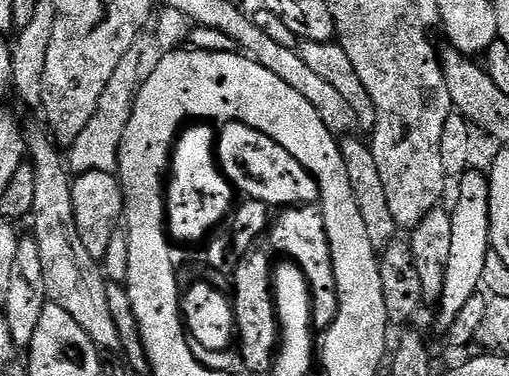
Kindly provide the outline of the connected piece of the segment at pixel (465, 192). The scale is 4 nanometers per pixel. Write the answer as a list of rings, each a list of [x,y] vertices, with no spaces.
[[[472,167],[458,178],[459,194],[455,197],[455,206],[450,206],[449,212],[453,223],[453,243],[449,250],[449,267],[445,267],[445,287],[441,299],[437,303],[439,309],[440,330],[446,331],[457,319],[461,307],[465,307],[466,301],[473,299],[475,293],[480,292],[485,275],[485,259],[493,252],[491,248],[491,232],[489,231],[489,183],[486,172],[478,173],[478,168]]]

